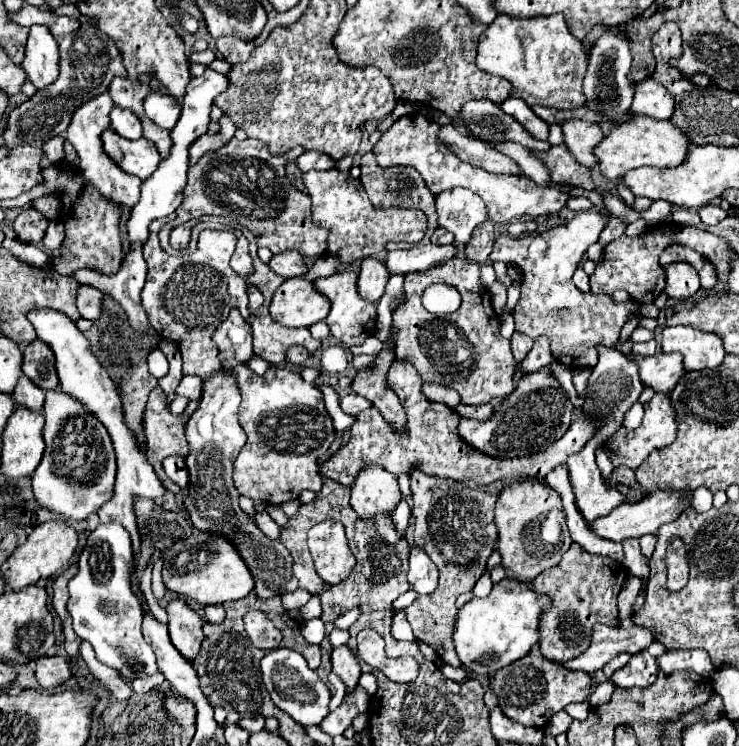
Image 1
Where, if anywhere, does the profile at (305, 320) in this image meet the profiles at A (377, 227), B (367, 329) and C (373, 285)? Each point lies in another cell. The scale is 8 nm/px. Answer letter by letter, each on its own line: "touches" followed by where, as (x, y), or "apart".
A: apart
B: touches (326, 297)
C: apart

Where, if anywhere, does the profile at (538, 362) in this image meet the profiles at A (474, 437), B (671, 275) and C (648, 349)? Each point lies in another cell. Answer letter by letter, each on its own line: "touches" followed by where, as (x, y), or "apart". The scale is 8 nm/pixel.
A: touches (537, 369)
B: apart
C: apart

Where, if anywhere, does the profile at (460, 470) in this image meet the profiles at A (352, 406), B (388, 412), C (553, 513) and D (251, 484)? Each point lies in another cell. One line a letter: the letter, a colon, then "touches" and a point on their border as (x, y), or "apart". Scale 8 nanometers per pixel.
A: touches (364, 410)
B: touches (400, 403)
C: touches (525, 478)
D: touches (319, 467)

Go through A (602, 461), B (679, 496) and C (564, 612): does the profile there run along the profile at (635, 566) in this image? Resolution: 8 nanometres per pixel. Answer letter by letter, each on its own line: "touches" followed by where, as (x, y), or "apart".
A: apart
B: touches (630, 537)
C: touches (626, 567)

